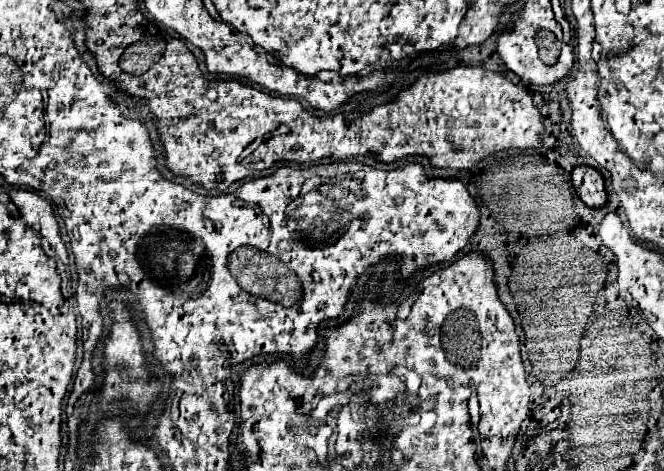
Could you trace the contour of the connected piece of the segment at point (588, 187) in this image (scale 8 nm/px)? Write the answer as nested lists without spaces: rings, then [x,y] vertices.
[[[581,165],[573,169],[573,187],[581,201],[591,209],[603,209],[607,205],[607,193],[605,193],[605,181],[599,171]]]

